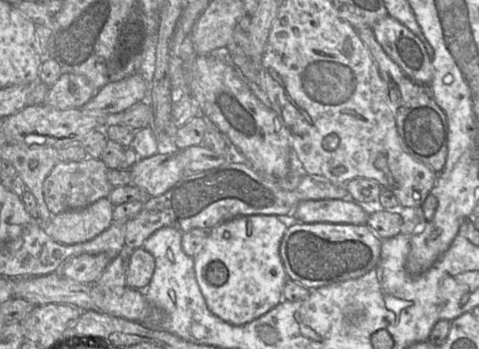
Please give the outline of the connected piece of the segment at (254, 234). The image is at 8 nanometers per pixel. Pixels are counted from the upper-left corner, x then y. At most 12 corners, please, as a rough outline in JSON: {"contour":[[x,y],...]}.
{"contour":[[240,216],[193,259],[214,315],[241,326],[283,300],[287,226]]}

